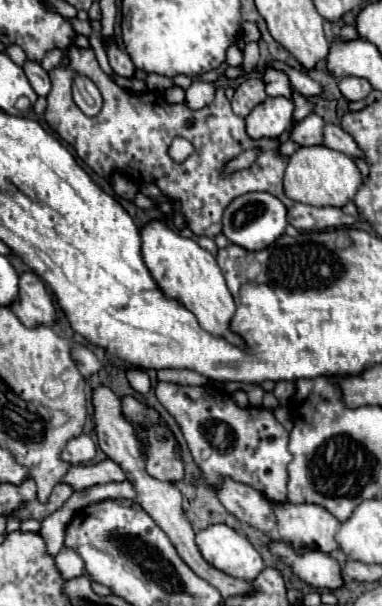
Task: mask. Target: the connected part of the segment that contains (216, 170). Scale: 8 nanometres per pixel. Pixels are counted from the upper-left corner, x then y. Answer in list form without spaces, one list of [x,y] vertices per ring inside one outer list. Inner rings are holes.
[[[72,45],[66,49],[66,57],[70,57],[70,65],[58,67],[50,71],[52,79],[52,91],[48,95],[48,107],[46,107],[46,123],[58,131],[58,135],[70,143],[78,157],[100,177],[110,177],[114,171],[124,173],[130,181],[144,185],[144,183],[156,183],[164,195],[178,199],[172,207],[178,209],[192,229],[194,235],[206,235],[216,237],[222,231],[222,213],[230,205],[232,199],[250,193],[250,191],[268,191],[274,197],[278,197],[288,207],[288,223],[296,229],[312,231],[312,229],[330,229],[330,227],[352,227],[356,225],[356,217],[346,215],[342,209],[334,207],[312,207],[298,201],[292,201],[284,195],[282,189],[282,177],[288,163],[288,157],[280,153],[280,141],[278,139],[250,139],[246,133],[246,119],[238,117],[230,109],[230,101],[224,95],[224,89],[220,87],[216,93],[216,99],[206,107],[192,111],[186,103],[166,103],[162,97],[152,97],[148,93],[128,93],[120,85],[116,85],[98,65],[96,55],[92,49],[80,49]],[[84,73],[90,77],[96,87],[102,93],[104,107],[98,115],[88,117],[82,115],[82,111],[76,107],[70,85],[72,75]],[[192,119],[194,127],[186,127],[186,121]],[[174,135],[186,137],[194,145],[194,153],[182,161],[176,163],[168,155],[168,147],[174,139]],[[260,147],[262,155],[256,157],[256,161],[242,171],[236,173],[222,173],[226,163],[238,157],[242,151]]]

